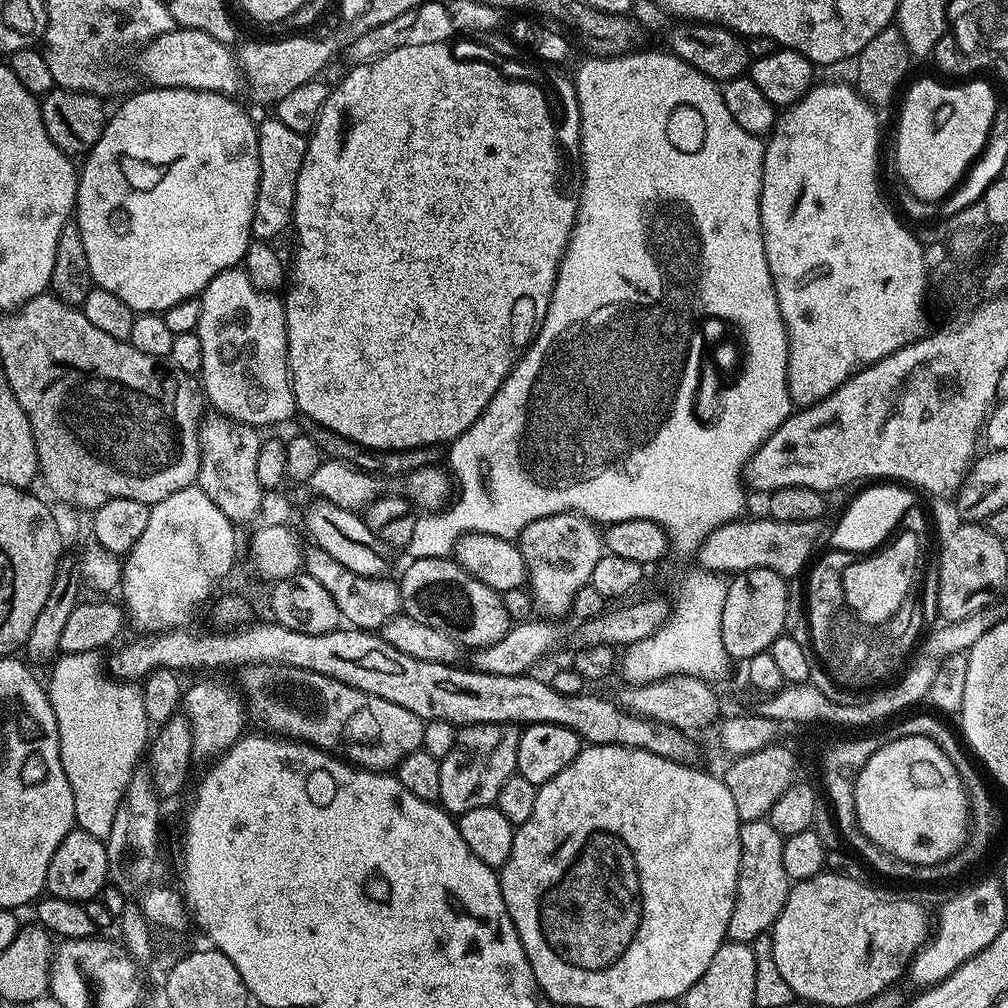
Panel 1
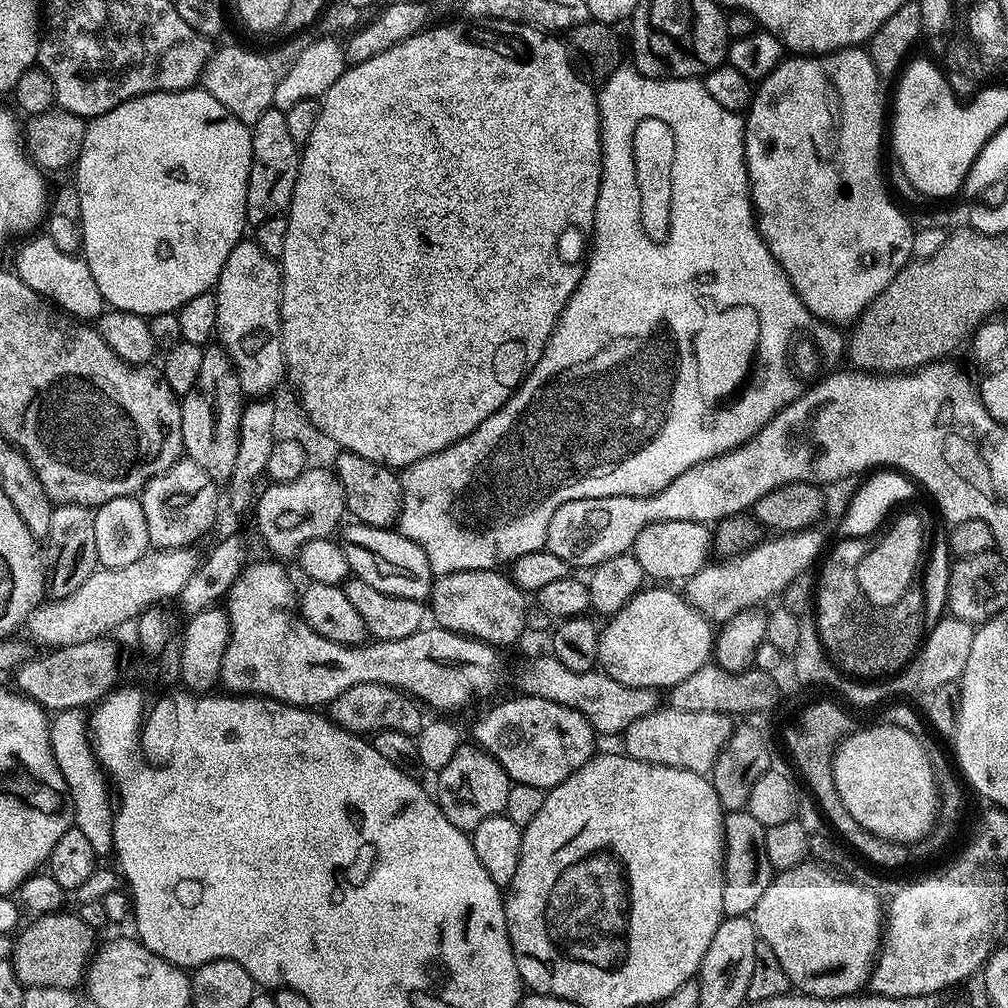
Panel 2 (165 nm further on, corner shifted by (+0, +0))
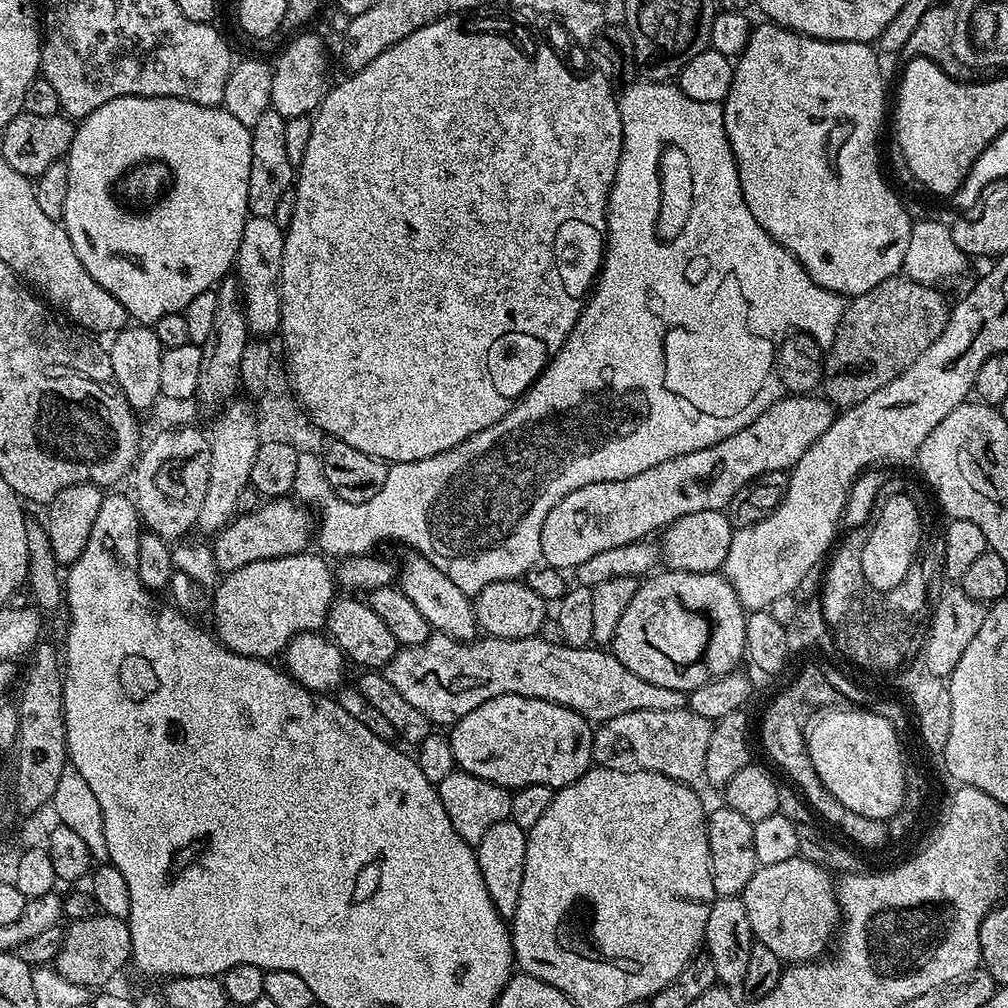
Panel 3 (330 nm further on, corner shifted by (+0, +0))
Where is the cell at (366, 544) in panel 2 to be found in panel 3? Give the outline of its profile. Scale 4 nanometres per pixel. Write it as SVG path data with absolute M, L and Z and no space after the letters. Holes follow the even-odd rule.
M411 554L401 563L398 568L398 587L400 591L418 606L422 618L441 636L452 636L455 640L471 642L477 639L478 625L476 623L476 609L469 593L458 590L434 562L430 562L425 556Z

